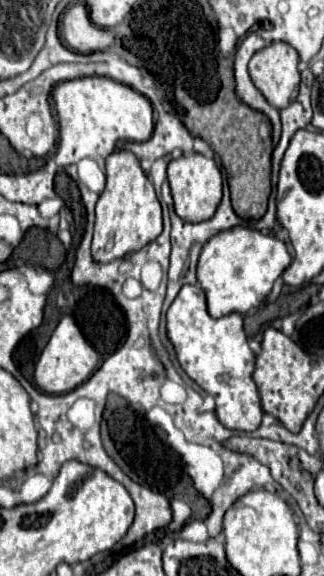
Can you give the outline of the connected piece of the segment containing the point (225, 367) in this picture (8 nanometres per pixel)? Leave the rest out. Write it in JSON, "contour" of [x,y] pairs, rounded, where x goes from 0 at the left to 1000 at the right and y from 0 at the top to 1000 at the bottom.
{"contour":[[[571,493],[515,538],[515,583],[571,649],[664,691],[676,733],[731,750],[793,747],[812,712],[793,670],[775,656],[787,642],[787,615],[769,604],[750,552],[738,545],[701,545],[676,556],[651,552],[620,497]]]}

